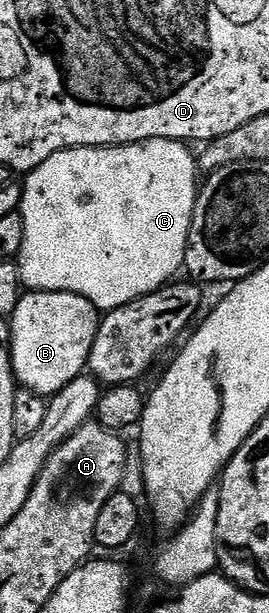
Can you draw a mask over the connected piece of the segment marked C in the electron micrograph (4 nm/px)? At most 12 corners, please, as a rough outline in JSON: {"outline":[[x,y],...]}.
{"outline":[[182,141],[26,174],[22,288],[110,311],[178,278]]}

